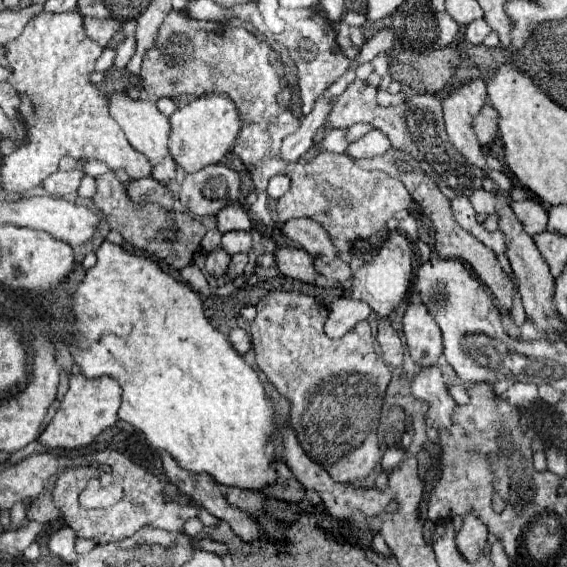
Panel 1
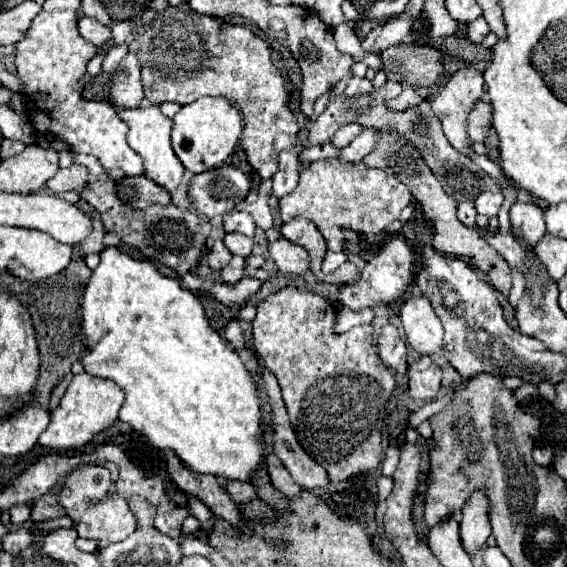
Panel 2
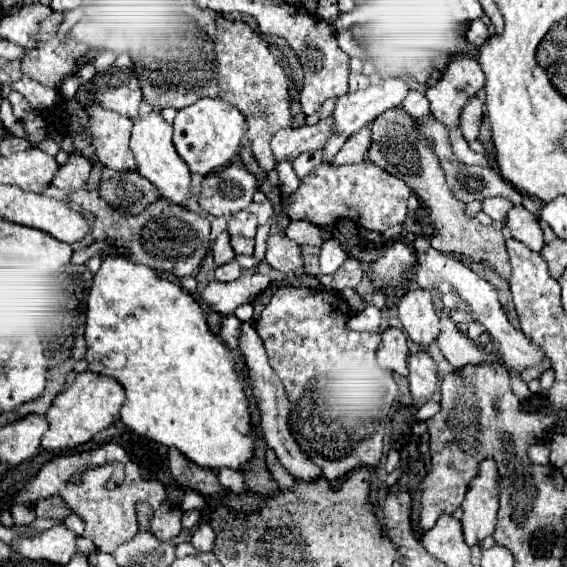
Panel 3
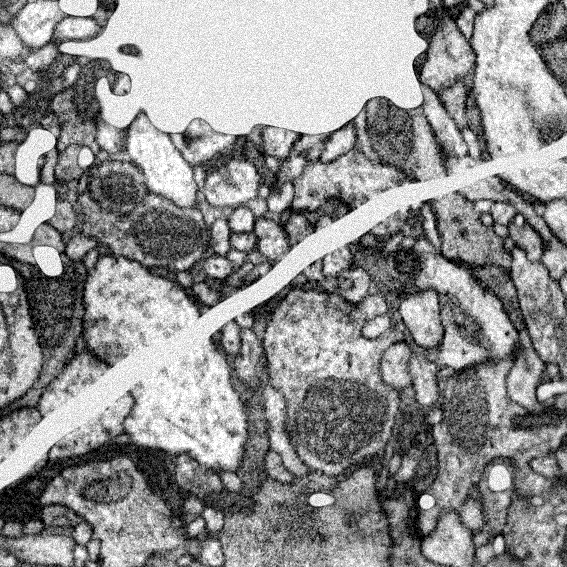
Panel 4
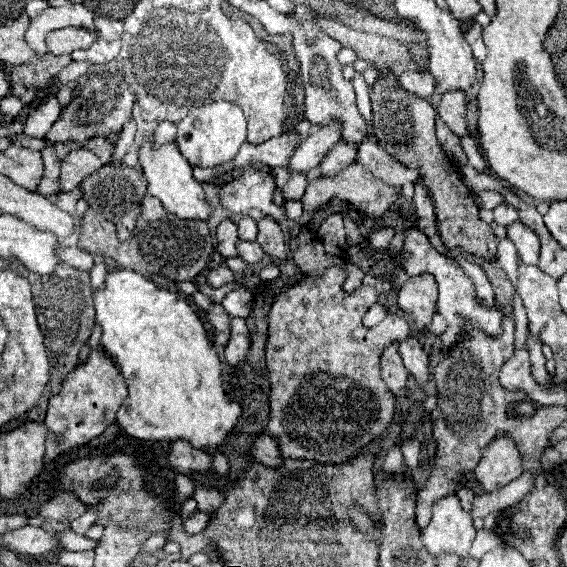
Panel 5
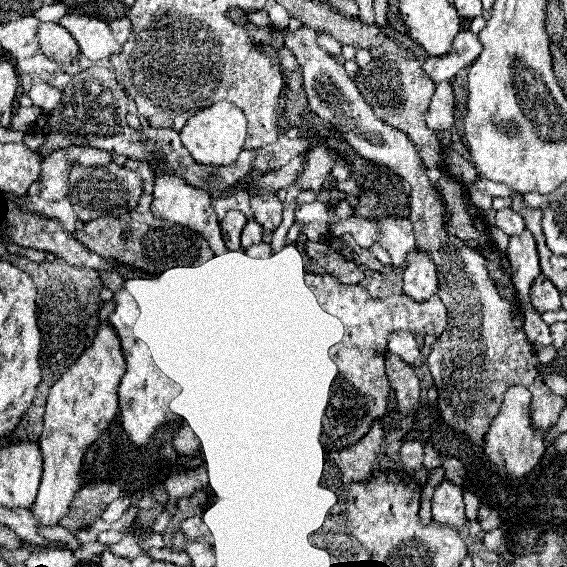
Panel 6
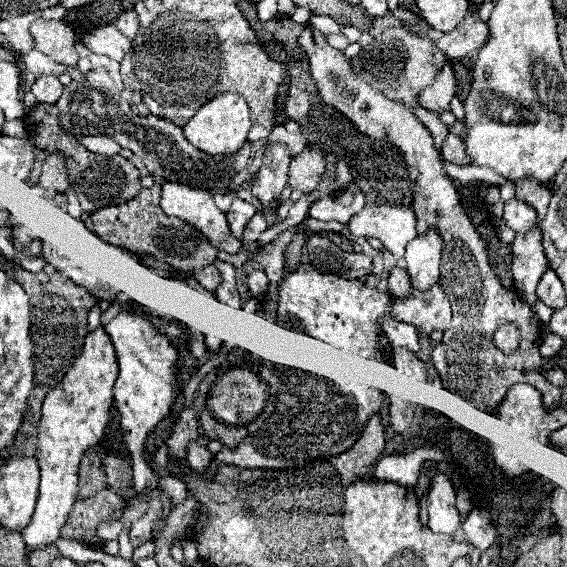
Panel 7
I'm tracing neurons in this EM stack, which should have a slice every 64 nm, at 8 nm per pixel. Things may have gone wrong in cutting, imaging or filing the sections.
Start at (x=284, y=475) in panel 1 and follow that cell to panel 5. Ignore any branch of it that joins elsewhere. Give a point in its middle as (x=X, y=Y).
(x=265, y=450)

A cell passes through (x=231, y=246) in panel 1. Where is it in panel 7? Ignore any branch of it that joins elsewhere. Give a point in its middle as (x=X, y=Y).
(x=326, y=386)

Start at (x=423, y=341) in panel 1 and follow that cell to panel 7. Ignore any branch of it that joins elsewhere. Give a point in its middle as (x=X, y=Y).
(x=423, y=255)

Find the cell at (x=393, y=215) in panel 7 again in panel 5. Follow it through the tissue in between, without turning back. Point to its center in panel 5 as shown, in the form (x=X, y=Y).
(x=458, y=301)

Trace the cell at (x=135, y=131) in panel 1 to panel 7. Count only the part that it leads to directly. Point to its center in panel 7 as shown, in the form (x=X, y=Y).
(x=196, y=207)

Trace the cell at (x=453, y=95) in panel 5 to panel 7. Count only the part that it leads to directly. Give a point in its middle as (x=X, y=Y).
(x=437, y=98)

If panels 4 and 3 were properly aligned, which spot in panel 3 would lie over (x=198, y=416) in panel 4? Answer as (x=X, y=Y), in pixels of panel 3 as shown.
(x=192, y=406)

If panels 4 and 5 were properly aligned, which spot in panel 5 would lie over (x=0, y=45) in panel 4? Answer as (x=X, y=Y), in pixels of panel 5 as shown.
(x=3, y=52)

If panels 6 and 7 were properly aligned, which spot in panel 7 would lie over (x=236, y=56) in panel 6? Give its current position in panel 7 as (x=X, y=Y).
(x=241, y=46)

